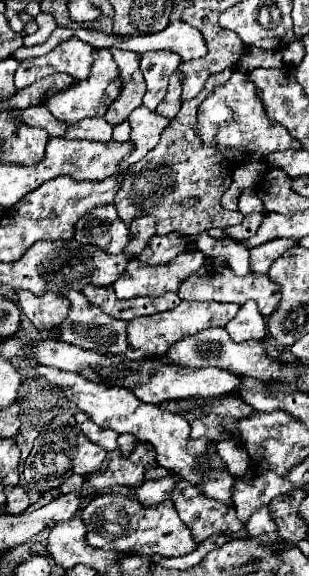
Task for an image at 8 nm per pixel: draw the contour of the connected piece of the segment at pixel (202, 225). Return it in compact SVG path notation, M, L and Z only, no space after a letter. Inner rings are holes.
M233 69L221 71L211 75L205 81L203 91L181 105L181 111L177 117L169 123L169 127L161 133L161 141L135 165L129 165L129 169L119 177L121 185L115 195L115 209L119 213L119 219L125 225L131 225L135 219L141 217L159 217L159 223L155 225L157 235L167 235L171 231L181 235L197 235L211 227L229 227L235 223L223 223L225 209L221 207L221 197L231 185L231 171L227 165L227 159L219 159L223 155L209 145L203 145L199 141L199 135L195 133L197 125L197 109L201 101L217 87L223 85L231 77ZM193 197L197 203L193 207L183 207L183 201Z

